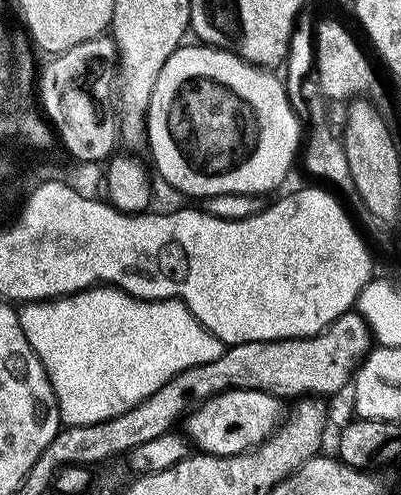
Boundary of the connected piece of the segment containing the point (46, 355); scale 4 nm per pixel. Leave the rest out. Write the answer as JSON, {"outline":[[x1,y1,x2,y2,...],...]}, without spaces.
{"outline":[[90,287,68,297,35,301,20,306,23,335,43,363,66,426,91,425,119,416,145,397,159,391,176,373,219,359,227,346,195,319,182,301,142,301,121,289]]}

